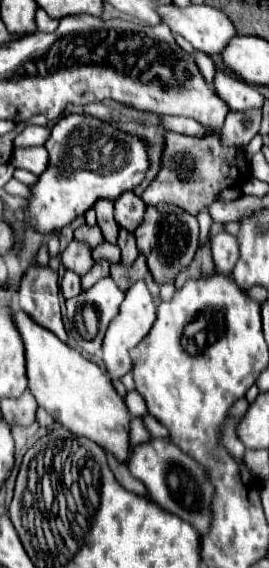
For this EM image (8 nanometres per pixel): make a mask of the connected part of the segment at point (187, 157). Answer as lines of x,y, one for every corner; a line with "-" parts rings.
167,130
159,174
145,188
141,198
149,206
167,202
187,210
189,214
197,214
207,208
223,190
243,184
249,176
251,172
245,152
237,146
223,146
217,132
209,132
199,138

